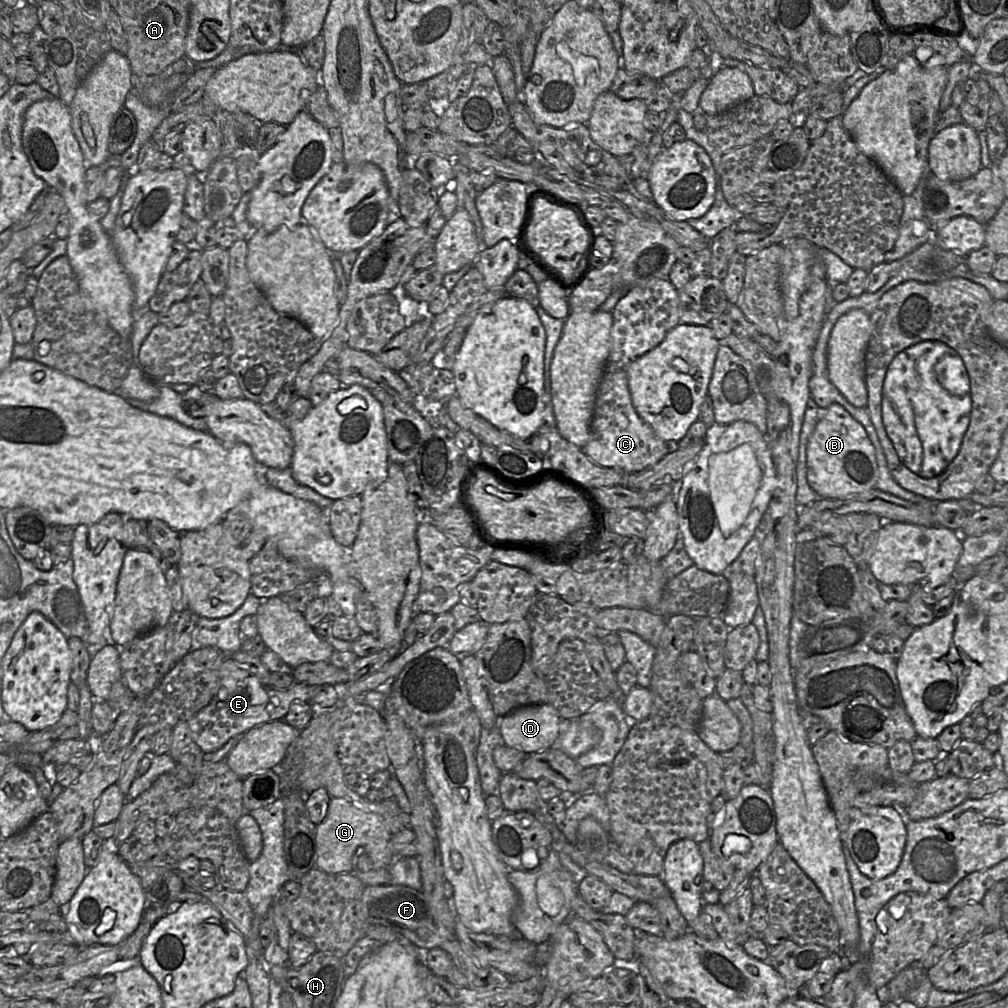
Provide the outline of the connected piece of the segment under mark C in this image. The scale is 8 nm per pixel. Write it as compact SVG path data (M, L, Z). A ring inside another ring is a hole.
M669 279L632 287L616 304L611 328L611 349L598 390L590 437L582 451L603 467L626 473L644 470L678 448L678 441L664 441L636 412L629 390L629 365L656 347L679 319L678 291Z

